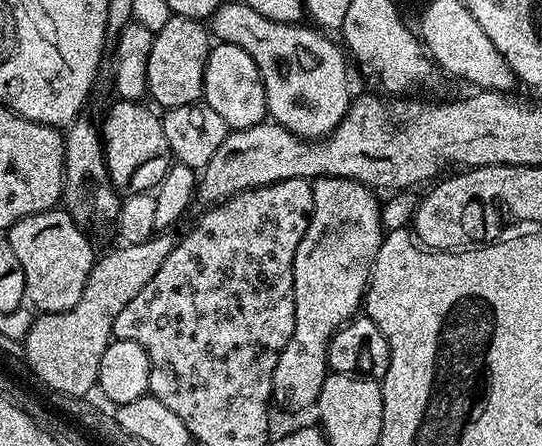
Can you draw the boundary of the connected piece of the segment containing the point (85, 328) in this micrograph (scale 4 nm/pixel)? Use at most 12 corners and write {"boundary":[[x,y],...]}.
{"boundary":[[168,232],[97,257],[82,300],[41,313],[22,358],[88,396],[118,312],[177,244]]}

